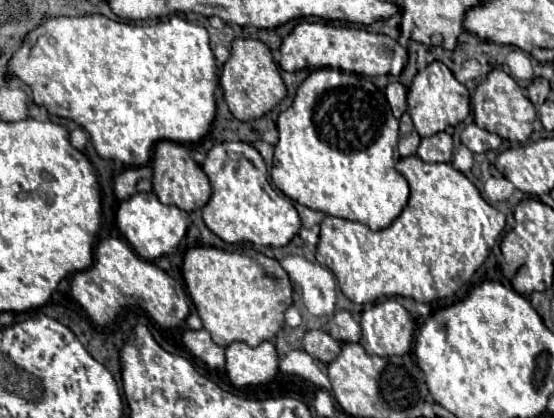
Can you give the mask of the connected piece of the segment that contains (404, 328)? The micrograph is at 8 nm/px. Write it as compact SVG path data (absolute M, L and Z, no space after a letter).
M394 299L380 300L362 313L362 345L378 357L406 355L414 341L414 321Z

